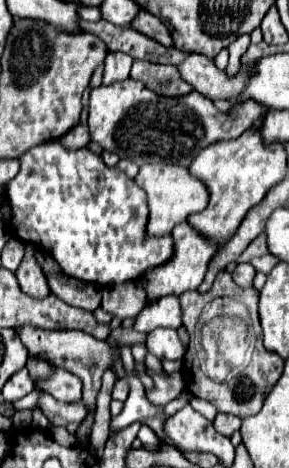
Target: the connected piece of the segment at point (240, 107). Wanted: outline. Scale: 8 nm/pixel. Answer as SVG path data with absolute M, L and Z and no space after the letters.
M127 78L123 82L91 90L87 124L91 130L91 140L103 150L119 154L119 158L127 158L139 166L147 162L189 166L189 162L193 162L203 148L219 140L237 138L265 112L267 110L263 106L245 102L235 104L233 114L227 116L199 92L191 92L181 98L161 98L147 90L141 82Z

